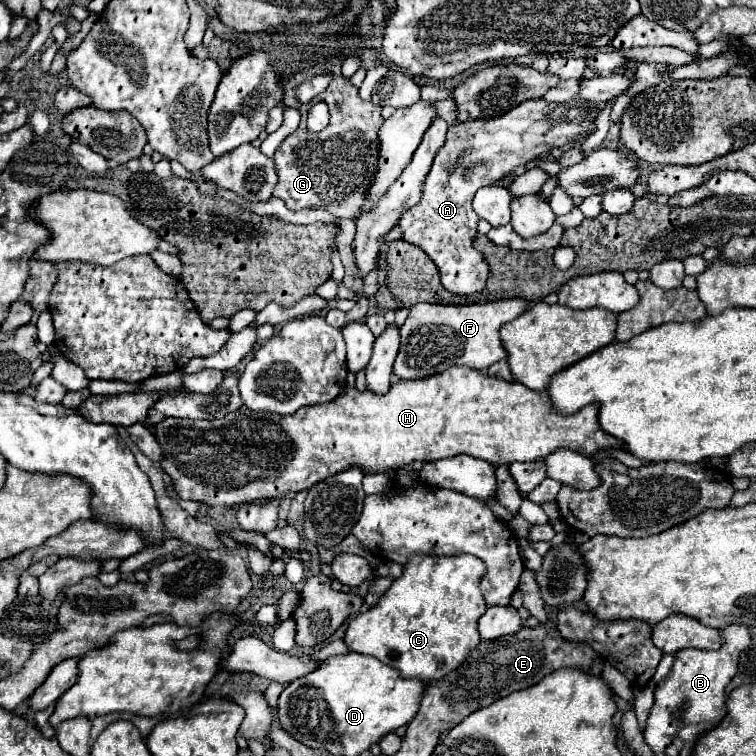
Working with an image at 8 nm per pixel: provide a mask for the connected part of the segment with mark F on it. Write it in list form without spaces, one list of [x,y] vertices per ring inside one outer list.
[[[504,298],[486,304],[416,304],[400,328],[400,352],[394,362],[394,374],[400,380],[420,380],[432,374],[440,374],[450,366],[470,366],[486,370],[494,362],[506,358],[506,350],[500,342],[500,328],[526,312],[530,302],[524,298]]]

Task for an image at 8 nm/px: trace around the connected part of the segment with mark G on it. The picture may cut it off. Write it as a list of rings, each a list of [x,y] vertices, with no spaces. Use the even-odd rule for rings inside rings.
[[[334,56],[326,62],[318,62],[306,72],[292,76],[284,84],[284,104],[298,104],[294,98],[294,88],[302,80],[326,70],[334,74],[334,80],[322,94],[308,104],[300,104],[302,122],[298,130],[294,130],[294,134],[290,134],[274,152],[274,162],[280,176],[274,196],[284,200],[290,210],[318,208],[328,210],[338,218],[356,218],[366,202],[366,190],[370,188],[370,178],[374,178],[374,166],[378,164],[378,128],[382,126],[384,118],[380,116],[382,108],[374,106],[372,102],[364,102],[358,96],[358,88],[342,76],[342,60],[342,56]],[[318,100],[326,102],[330,110],[330,124],[322,130],[322,136],[312,134],[306,128],[306,114]]]

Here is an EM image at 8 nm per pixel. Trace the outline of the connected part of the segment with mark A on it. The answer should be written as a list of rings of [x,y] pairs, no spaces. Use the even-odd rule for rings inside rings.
[[[530,100],[530,102],[522,102],[520,106],[512,108],[510,112],[492,118],[492,120],[468,120],[468,122],[460,122],[456,126],[448,128],[448,138],[444,148],[438,150],[432,170],[426,176],[426,184],[424,184],[424,194],[420,198],[420,202],[410,208],[398,222],[398,226],[404,230],[402,240],[422,248],[432,262],[438,266],[440,270],[440,280],[442,286],[454,294],[474,294],[474,292],[482,292],[486,288],[486,280],[490,276],[488,264],[482,258],[482,254],[472,246],[472,238],[476,236],[476,226],[478,226],[478,214],[472,210],[472,198],[474,194],[484,188],[494,184],[498,178],[504,178],[510,174],[510,170],[514,166],[522,166],[546,152],[550,152],[552,148],[562,148],[566,144],[574,144],[578,140],[582,140],[584,136],[592,134],[596,130],[596,118],[602,112],[602,104],[592,104],[586,100],[570,100],[570,102],[546,102],[546,100]]]

